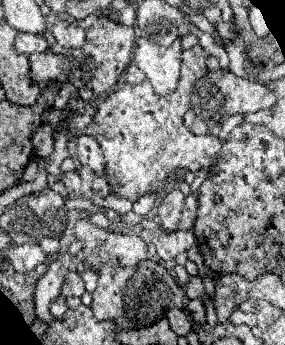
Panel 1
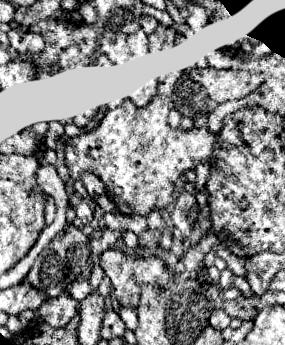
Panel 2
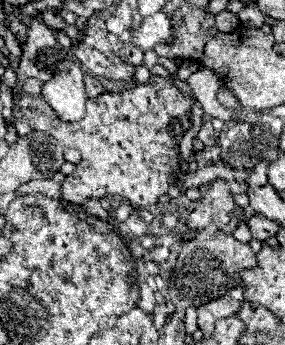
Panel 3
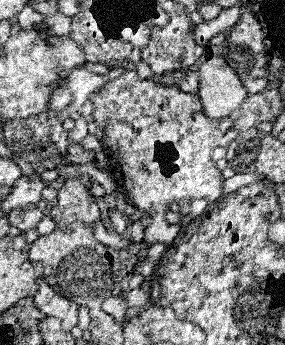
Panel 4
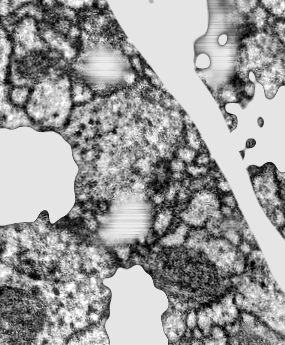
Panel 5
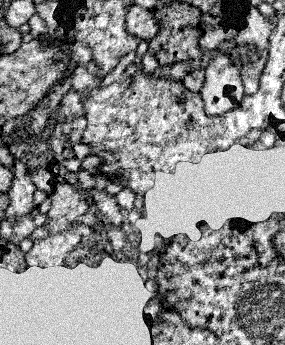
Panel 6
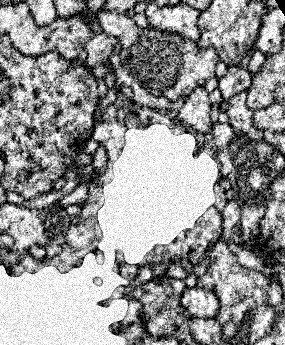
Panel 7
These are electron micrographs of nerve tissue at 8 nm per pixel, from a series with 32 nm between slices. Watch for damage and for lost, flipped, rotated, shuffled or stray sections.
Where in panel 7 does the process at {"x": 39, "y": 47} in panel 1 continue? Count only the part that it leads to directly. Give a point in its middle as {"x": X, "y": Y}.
{"x": 206, "y": 331}

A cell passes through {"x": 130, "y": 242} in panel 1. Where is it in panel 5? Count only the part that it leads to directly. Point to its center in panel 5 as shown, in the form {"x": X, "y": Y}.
{"x": 203, "y": 212}

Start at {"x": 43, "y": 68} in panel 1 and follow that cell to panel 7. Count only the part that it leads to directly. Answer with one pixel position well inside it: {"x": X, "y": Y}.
{"x": 197, "y": 302}

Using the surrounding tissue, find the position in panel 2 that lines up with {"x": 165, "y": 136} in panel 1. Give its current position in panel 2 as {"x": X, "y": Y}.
{"x": 154, "y": 145}

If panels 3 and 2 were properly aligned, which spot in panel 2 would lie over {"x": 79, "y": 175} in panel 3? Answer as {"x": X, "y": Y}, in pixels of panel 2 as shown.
{"x": 184, "y": 136}

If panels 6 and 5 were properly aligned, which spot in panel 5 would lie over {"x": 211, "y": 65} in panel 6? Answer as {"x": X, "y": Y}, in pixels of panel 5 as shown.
{"x": 65, "y": 77}

